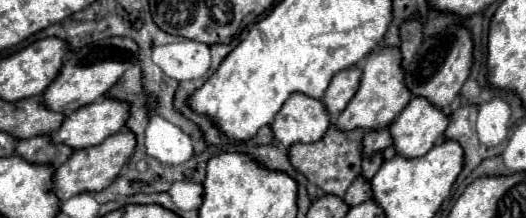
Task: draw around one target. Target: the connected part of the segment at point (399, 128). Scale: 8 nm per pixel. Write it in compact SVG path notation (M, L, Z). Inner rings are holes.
M413 98L389 126L393 148L403 158L427 154L443 136L449 118L429 100Z

